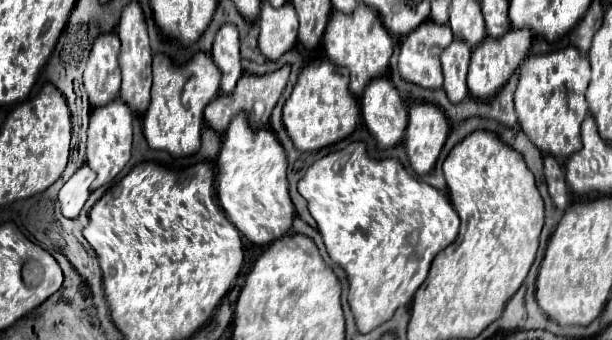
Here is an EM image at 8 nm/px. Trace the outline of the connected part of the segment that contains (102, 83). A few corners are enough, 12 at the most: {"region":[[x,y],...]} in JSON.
{"region":[[119,40],[93,42],[83,84],[93,108],[119,96]]}

